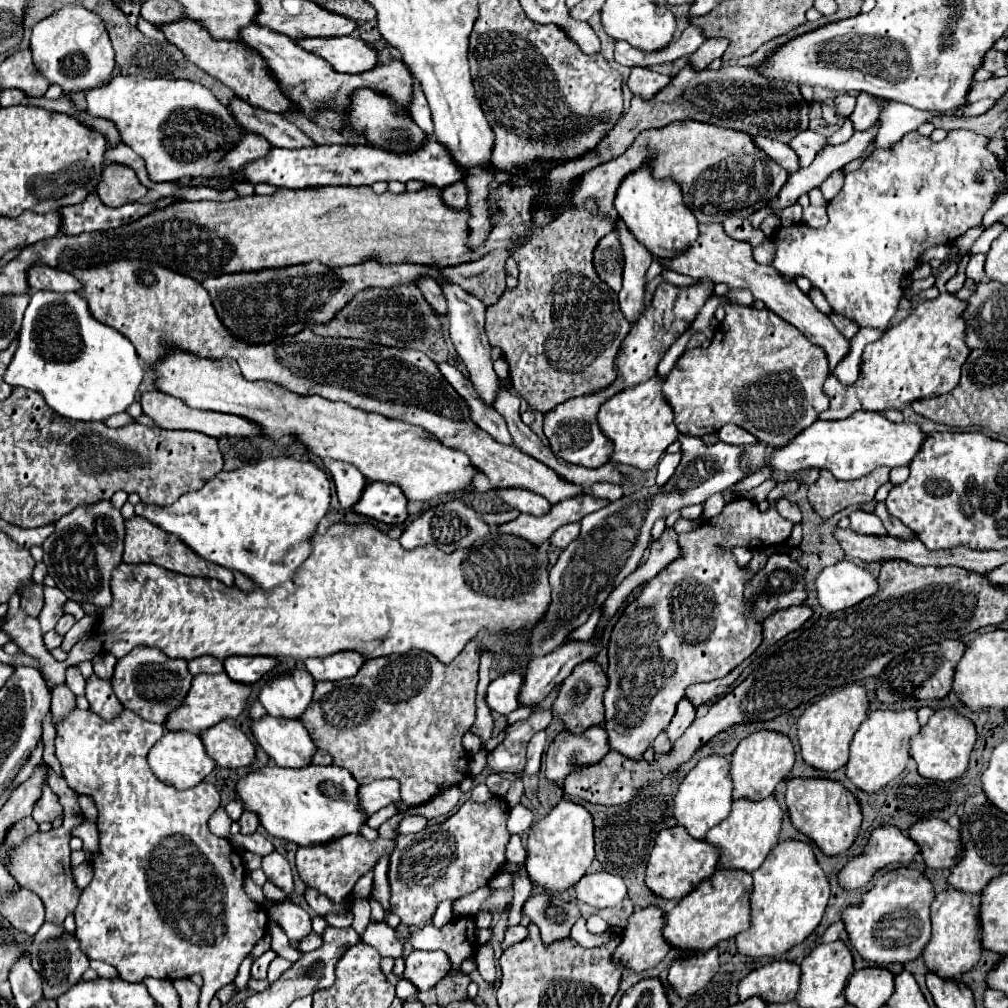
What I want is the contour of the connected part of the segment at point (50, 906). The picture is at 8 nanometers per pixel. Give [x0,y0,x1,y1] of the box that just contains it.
[1,767,83,923]

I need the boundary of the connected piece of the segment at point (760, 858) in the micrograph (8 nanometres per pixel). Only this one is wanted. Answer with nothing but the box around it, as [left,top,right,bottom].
[707,797,783,873]

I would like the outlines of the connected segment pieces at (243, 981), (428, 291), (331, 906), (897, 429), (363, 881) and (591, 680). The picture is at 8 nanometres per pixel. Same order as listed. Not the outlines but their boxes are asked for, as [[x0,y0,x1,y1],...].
[[235,953,255,991],[415,277,447,317],[305,887,345,915],[741,411,927,481],[353,869,374,898],[553,661,607,733]]

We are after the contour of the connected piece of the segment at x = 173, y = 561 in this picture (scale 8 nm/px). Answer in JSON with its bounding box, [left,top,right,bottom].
[123,517,235,587]

